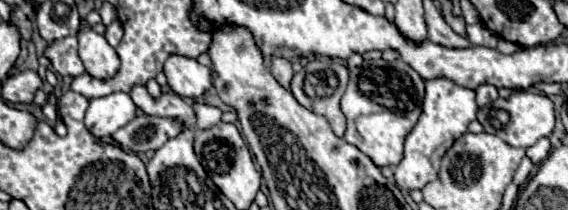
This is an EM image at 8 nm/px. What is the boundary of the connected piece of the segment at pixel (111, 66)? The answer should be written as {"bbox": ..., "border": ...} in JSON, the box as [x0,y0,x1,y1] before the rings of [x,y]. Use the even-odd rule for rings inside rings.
{"bbox":[78,22,120,80],"border":[[[82,22],[82,28],[78,32],[78,42],[80,42],[78,46],[80,60],[84,62],[84,68],[92,78],[108,80],[116,74],[116,70],[120,68],[120,58],[102,34],[92,32],[90,26]]]}

